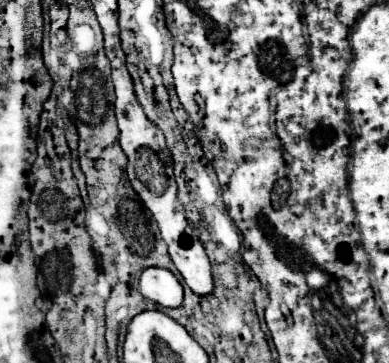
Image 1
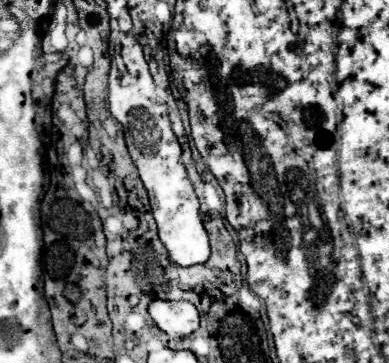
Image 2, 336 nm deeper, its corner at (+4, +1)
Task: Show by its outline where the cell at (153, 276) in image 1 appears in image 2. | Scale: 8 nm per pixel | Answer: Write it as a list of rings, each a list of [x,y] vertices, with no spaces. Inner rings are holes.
[[[152,299],[148,305],[148,313],[152,321],[168,335],[190,335],[198,329],[198,311],[188,301],[166,301],[166,299]]]

